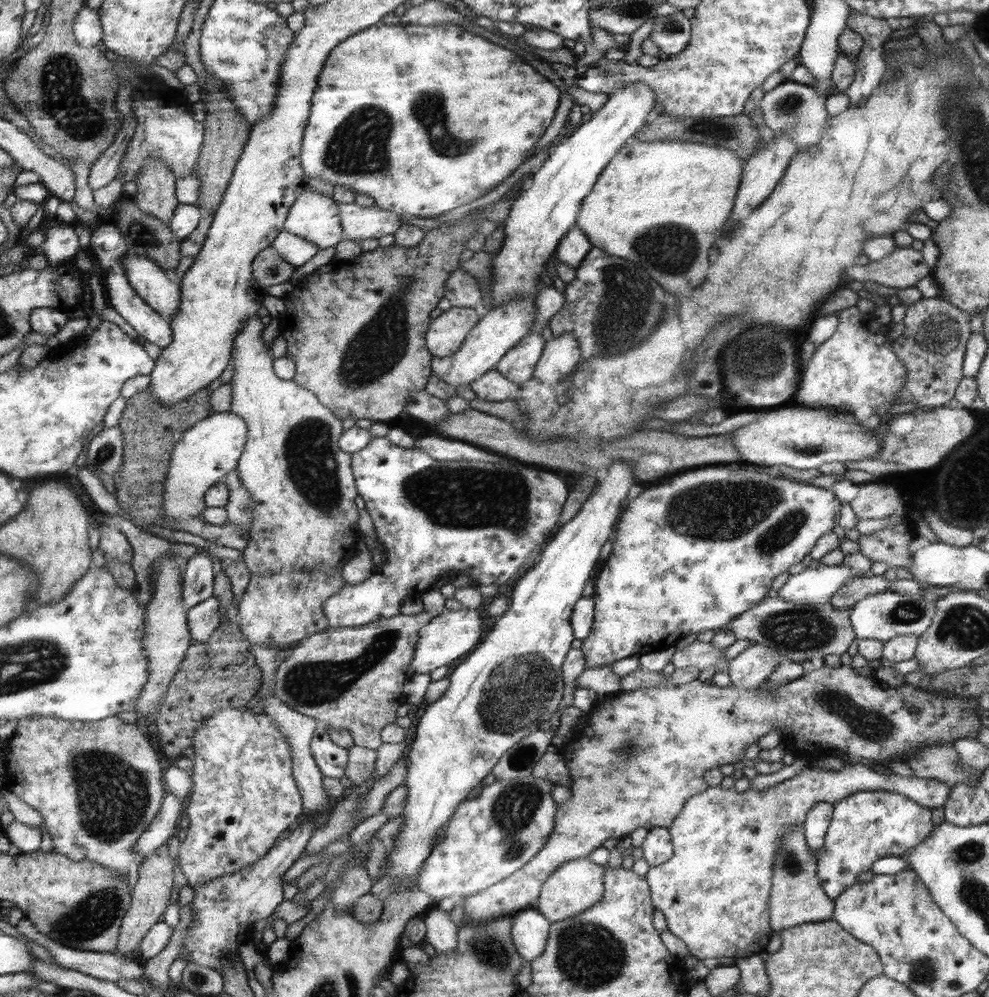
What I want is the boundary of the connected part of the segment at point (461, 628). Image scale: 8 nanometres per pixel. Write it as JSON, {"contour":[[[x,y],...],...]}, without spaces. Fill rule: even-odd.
{"contour":[[[461,608],[456,611],[444,610],[430,621],[419,633],[416,650],[413,651],[411,670],[414,675],[429,675],[440,666],[447,666],[453,660],[461,658],[479,642],[481,636],[481,618],[477,609]]]}

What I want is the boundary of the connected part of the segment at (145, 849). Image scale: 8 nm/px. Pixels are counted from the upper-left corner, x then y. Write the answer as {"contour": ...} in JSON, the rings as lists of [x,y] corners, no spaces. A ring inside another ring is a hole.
{"contour":[[[173,793],[165,794],[160,810],[148,828],[137,837],[133,850],[139,856],[149,856],[158,846],[165,844],[168,838],[175,836],[181,811],[187,805],[187,798],[177,798]]]}

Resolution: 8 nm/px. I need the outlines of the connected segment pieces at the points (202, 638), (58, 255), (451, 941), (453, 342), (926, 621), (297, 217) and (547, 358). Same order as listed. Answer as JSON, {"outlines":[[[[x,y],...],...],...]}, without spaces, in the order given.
{"outlines":[[[[214,596],[191,606],[187,611],[189,635],[193,642],[203,644],[223,621],[218,611],[218,602]]],[[[53,222],[44,231],[45,240],[42,243],[42,250],[47,262],[58,265],[74,260],[79,250],[79,236],[75,232],[75,224]]],[[[432,907],[422,915],[425,934],[424,942],[438,952],[449,952],[456,945],[456,927],[449,917],[450,912],[441,912]]],[[[451,307],[431,321],[426,335],[427,349],[435,358],[445,358],[457,352],[468,332],[476,325],[478,308]]],[[[887,590],[857,599],[848,613],[852,622],[852,630],[857,639],[869,639],[885,643],[898,635],[907,636],[907,634],[913,634],[915,638],[919,639],[919,636],[932,624],[935,599],[929,599],[920,594],[902,595]]],[[[307,188],[288,211],[284,230],[312,242],[318,250],[335,246],[344,239],[337,204],[331,196]]],[[[563,333],[544,342],[543,356],[532,376],[542,383],[552,383],[565,378],[581,360],[577,339],[571,333]]]]}

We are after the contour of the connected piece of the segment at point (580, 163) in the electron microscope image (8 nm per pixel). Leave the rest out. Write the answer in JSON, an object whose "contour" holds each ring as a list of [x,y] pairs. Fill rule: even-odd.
{"contour":[[[635,81],[624,84],[616,91],[607,95],[607,100],[589,120],[571,131],[568,138],[563,138],[555,146],[554,152],[549,153],[543,165],[531,177],[531,185],[527,186],[517,199],[511,202],[506,220],[502,223],[504,241],[502,248],[494,255],[491,270],[491,285],[489,285],[492,308],[515,298],[517,295],[532,294],[535,296],[537,286],[541,286],[538,277],[545,271],[545,263],[554,254],[561,237],[576,224],[577,214],[580,213],[581,203],[597,183],[597,178],[603,173],[616,154],[624,147],[628,140],[644,126],[644,123],[653,115],[651,108],[655,103],[656,94],[648,87],[647,83]]]}

